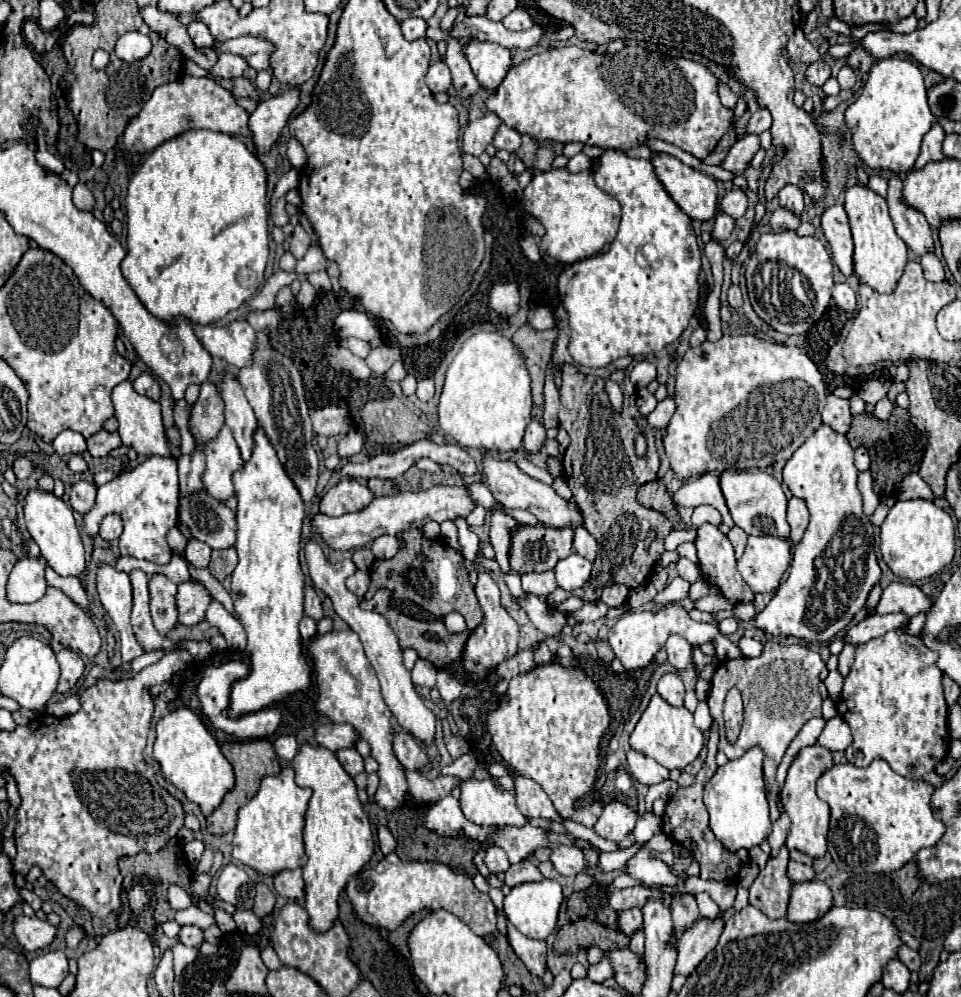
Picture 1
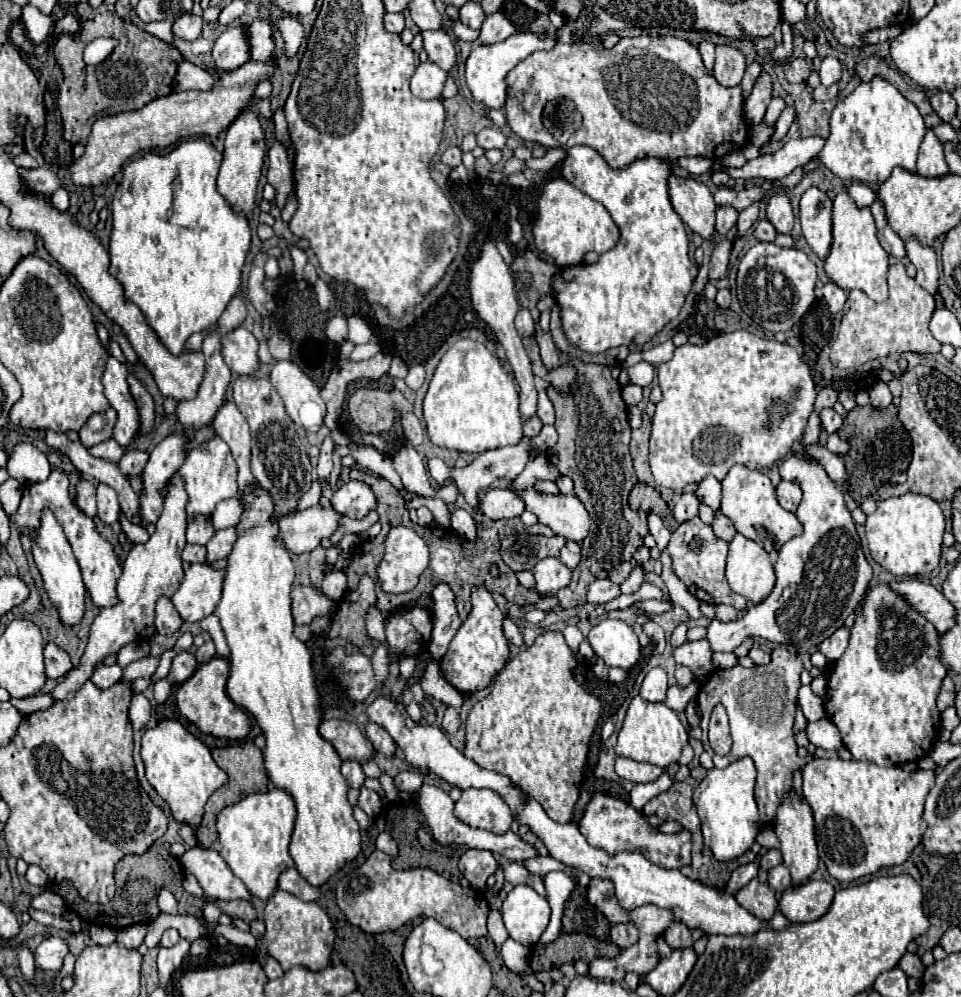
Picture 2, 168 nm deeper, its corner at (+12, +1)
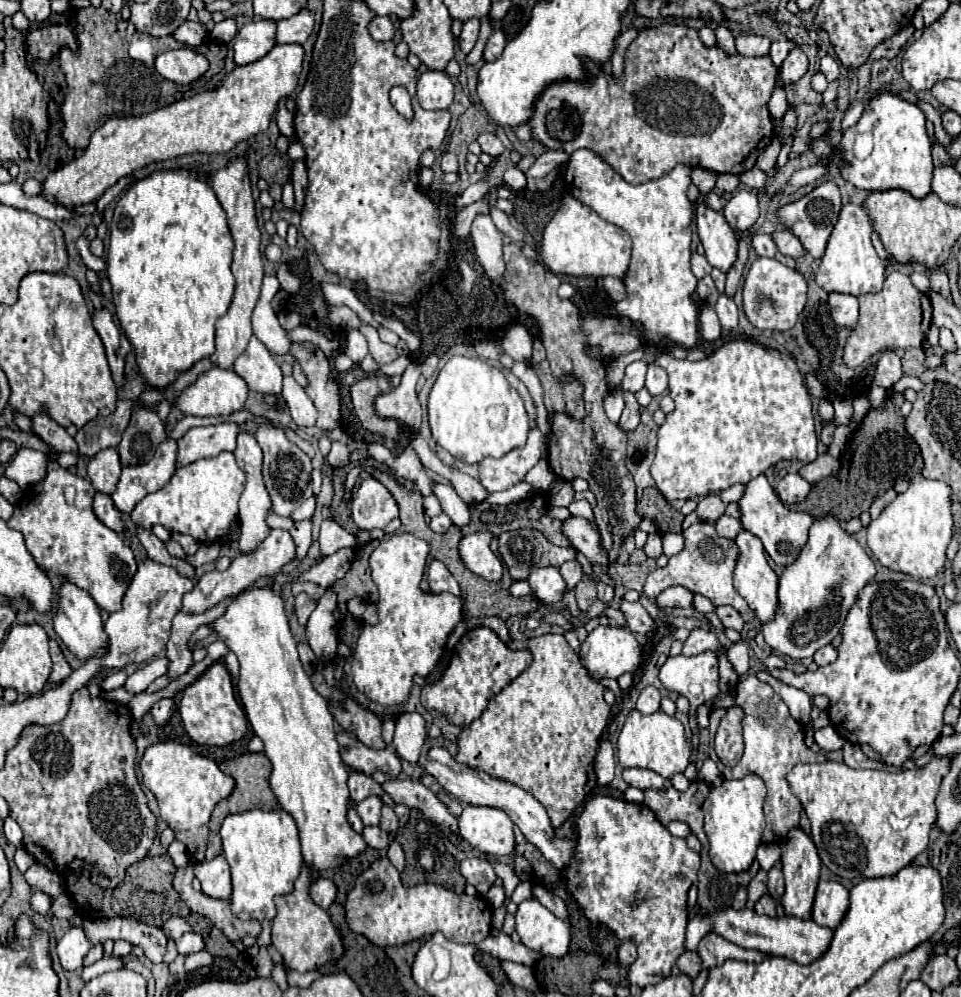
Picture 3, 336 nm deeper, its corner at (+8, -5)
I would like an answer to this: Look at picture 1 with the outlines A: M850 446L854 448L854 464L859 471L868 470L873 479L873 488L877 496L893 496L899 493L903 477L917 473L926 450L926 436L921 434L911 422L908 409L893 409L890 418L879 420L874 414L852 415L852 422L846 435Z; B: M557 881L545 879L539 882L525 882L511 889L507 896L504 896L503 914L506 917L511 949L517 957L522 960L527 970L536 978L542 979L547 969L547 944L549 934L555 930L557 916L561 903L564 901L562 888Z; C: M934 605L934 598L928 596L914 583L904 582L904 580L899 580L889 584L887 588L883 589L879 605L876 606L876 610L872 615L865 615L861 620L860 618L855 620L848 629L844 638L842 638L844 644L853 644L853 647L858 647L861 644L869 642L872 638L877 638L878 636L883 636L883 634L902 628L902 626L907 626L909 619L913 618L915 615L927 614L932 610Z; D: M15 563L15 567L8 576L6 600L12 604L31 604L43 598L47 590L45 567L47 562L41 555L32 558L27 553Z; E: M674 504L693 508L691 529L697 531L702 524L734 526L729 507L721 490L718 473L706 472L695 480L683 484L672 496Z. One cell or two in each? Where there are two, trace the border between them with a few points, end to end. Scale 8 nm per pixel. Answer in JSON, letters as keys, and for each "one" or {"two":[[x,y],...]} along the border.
{"A":{"two":[[854,449],[861,445],[866,450],[869,457],[868,469]]},"B":{"two":[[506,919],[524,935],[544,941]]},"C":{"two":[[874,613],[899,612],[910,618]]},"D":"one","E":{"two":[[693,509],[697,505],[710,504],[719,512],[722,522]]}}

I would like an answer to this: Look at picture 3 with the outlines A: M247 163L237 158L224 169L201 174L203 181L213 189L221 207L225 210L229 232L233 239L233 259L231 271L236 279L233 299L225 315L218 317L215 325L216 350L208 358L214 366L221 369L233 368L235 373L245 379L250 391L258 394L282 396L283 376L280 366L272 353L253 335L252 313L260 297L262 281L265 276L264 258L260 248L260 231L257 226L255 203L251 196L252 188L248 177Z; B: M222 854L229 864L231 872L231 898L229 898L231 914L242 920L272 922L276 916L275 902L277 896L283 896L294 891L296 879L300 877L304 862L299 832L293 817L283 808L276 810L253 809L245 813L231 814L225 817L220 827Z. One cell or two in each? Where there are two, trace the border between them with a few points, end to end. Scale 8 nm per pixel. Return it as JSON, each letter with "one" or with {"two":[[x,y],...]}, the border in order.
{"A":{"two":[[252,334],[244,351],[232,363],[232,367]]},"B":"one"}

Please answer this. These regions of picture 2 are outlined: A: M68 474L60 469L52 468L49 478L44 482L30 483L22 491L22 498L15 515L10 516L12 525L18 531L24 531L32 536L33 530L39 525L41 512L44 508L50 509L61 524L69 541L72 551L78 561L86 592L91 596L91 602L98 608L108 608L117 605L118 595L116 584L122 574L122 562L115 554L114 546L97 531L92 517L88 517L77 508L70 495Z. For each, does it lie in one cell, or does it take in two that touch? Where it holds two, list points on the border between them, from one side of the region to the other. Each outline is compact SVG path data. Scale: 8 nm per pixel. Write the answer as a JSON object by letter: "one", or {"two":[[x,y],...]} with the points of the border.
{"A":"one"}

